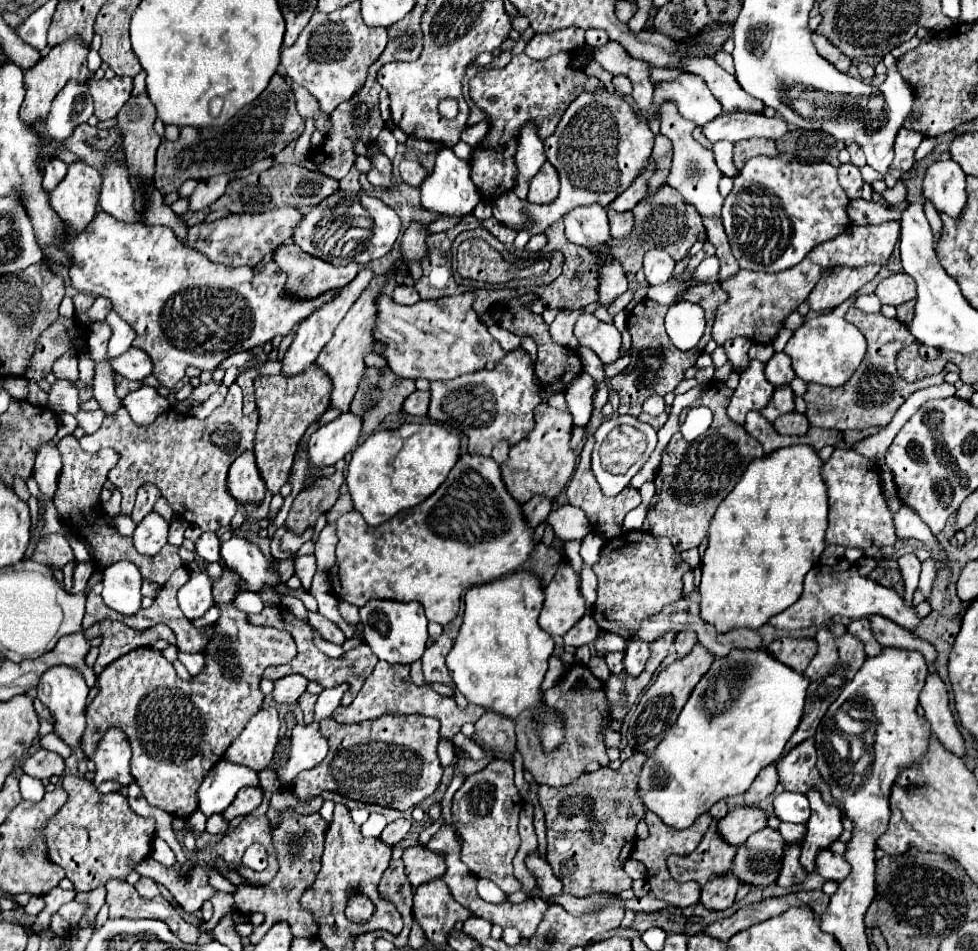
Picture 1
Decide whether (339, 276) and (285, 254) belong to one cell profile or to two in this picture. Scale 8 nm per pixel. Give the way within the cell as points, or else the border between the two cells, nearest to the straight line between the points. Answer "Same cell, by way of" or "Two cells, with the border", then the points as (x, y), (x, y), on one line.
Same cell, by way of (319, 266)

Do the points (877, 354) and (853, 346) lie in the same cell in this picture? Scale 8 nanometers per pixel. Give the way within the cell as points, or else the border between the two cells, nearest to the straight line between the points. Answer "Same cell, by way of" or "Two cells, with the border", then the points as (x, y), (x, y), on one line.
Two cells, with the border (843, 385), (856, 372), (858, 365), (863, 362), (867, 351), (867, 341), (864, 335), (860, 333), (857, 327), (846, 321), (846, 313), (852, 307)

